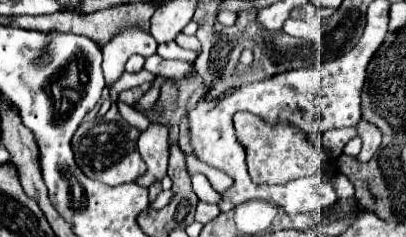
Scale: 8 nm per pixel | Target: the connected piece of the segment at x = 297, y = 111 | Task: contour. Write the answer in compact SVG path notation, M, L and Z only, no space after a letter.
M368 18L360 42L350 52L342 54L342 58L334 58L310 68L290 70L262 82L252 82L248 86L228 90L226 96L220 96L214 102L200 102L192 112L188 112L190 138L198 160L226 172L234 180L230 190L224 192L218 202L220 212L228 212L230 208L236 208L246 200L270 200L272 204L284 208L286 214L298 214L316 208L320 210L336 202L334 188L320 176L300 178L282 186L254 184L246 172L246 152L236 138L232 116L238 110L248 110L266 118L268 122L292 122L294 126L304 130L314 144L320 144L320 134L330 128L356 126L356 122L360 120L360 90L364 84L366 64L370 62L376 48L382 44L382 38L386 38L386 32L388 22L370 22Z

